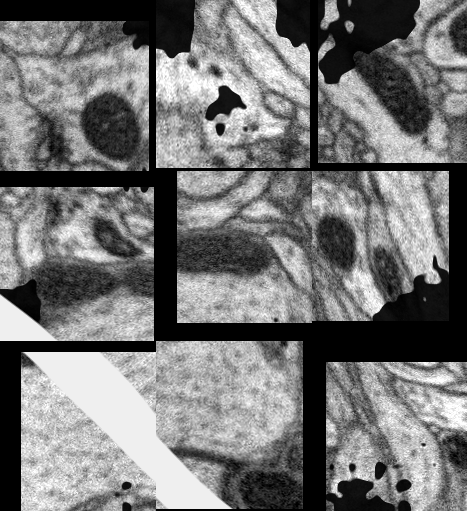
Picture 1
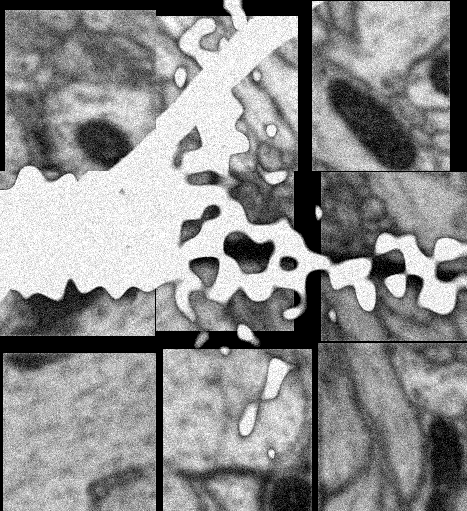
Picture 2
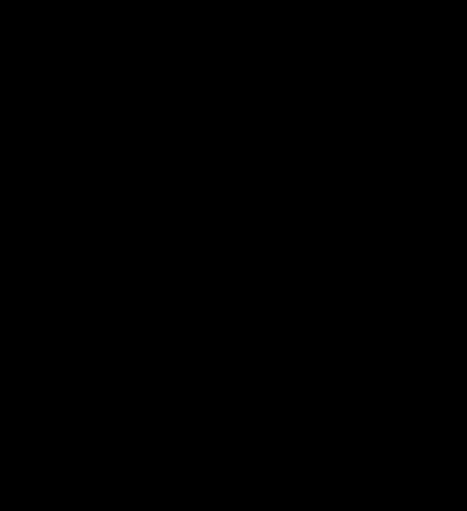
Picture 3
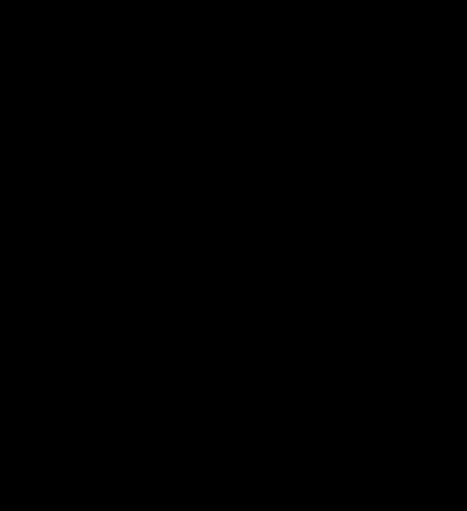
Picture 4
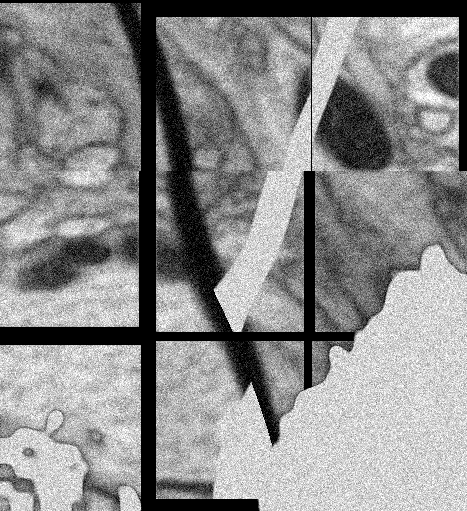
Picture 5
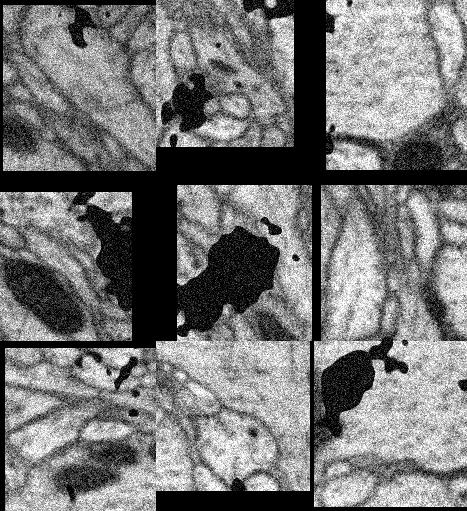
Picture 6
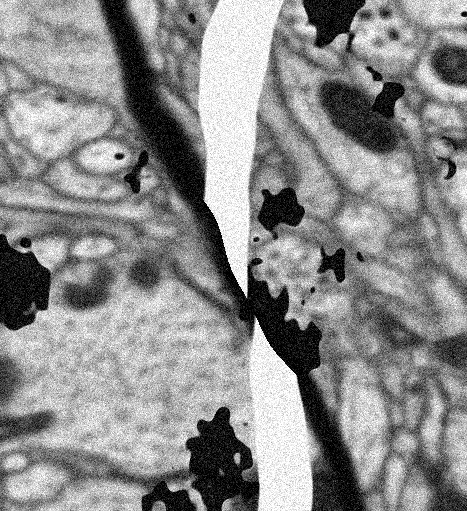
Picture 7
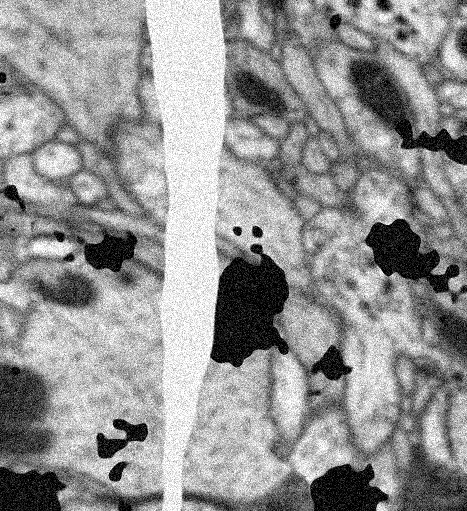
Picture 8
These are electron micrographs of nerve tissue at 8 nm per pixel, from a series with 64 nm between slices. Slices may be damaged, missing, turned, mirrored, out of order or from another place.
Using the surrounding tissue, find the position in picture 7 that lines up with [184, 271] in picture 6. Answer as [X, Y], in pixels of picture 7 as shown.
[288, 263]

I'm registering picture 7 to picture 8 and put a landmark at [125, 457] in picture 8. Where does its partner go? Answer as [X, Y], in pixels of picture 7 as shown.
[138, 435]

